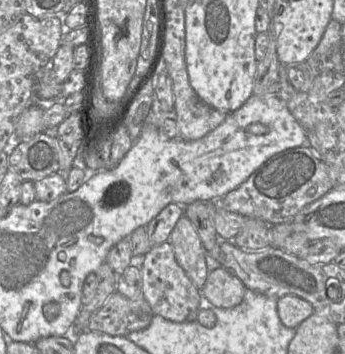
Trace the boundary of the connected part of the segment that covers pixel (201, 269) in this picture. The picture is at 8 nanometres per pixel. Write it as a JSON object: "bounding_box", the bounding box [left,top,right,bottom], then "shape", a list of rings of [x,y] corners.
{"bounding_box":[170,215,209,290],"shape":[[[183,215],[176,223],[170,238],[175,258],[196,288],[201,290],[205,285],[209,271],[206,264],[207,251],[193,225]]]}

